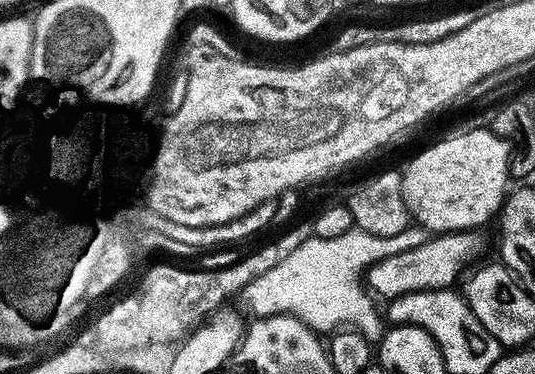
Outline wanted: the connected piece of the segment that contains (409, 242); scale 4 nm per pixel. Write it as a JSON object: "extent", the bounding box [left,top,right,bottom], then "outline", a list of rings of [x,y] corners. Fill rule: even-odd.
{"extent":[241,223,430,341],"outline":[[[411,223],[399,236],[393,237],[371,235],[356,227],[335,239],[313,236],[269,271],[252,276],[242,289],[241,299],[249,305],[253,315],[269,317],[273,313],[290,313],[311,326],[314,332],[331,333],[349,326],[373,341],[382,336],[385,323],[377,311],[376,300],[363,285],[361,287],[355,282],[356,279],[362,278],[374,263],[422,246],[430,236],[428,229],[416,223]]]}

